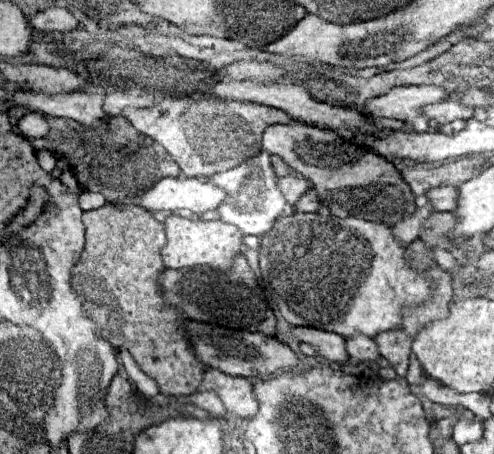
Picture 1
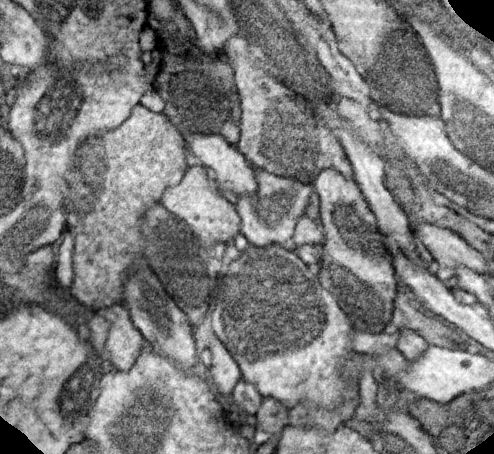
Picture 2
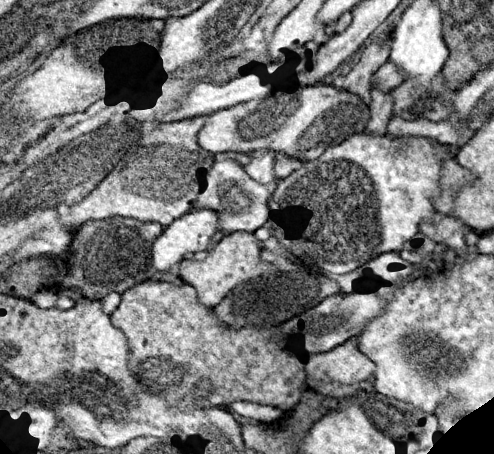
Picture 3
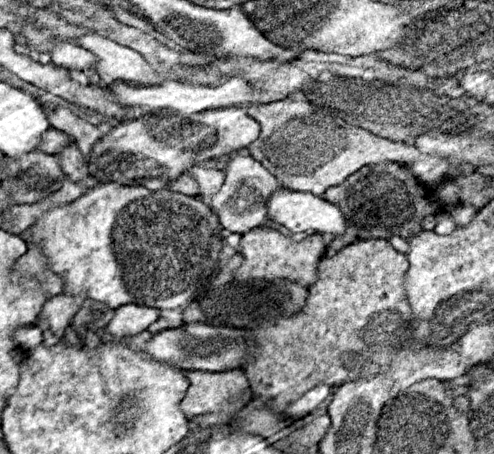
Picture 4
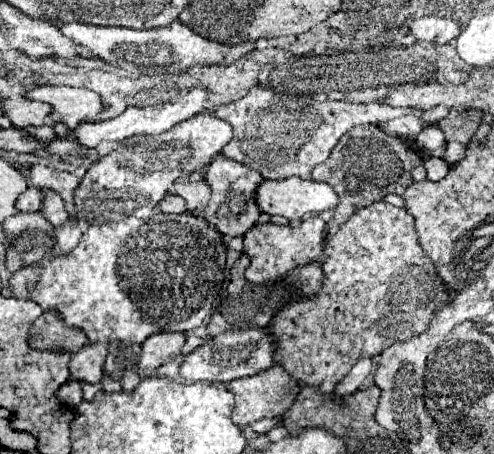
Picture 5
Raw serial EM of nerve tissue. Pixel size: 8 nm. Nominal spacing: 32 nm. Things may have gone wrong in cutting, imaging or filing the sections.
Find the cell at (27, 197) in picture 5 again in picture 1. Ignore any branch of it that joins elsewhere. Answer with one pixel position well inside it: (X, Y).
(443, 199)

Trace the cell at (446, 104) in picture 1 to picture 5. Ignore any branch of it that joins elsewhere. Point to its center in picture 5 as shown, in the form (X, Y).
(25, 114)

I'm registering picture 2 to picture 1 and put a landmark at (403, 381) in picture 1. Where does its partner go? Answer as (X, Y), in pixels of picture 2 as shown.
(253, 447)

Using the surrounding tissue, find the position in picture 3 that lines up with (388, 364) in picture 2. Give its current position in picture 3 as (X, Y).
(400, 104)

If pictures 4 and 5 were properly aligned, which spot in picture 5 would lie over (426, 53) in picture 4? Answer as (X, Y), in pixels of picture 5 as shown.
(371, 10)

